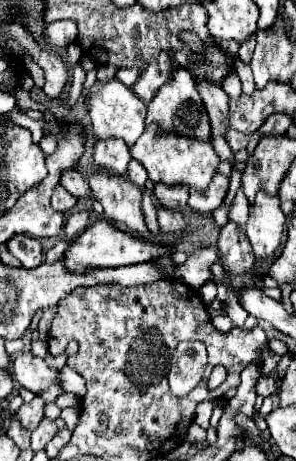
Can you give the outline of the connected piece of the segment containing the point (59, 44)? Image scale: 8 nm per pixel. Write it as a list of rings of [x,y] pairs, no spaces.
[[[55,21],[43,29],[43,41],[51,49],[65,49],[69,43],[75,43],[77,25],[75,21]]]

